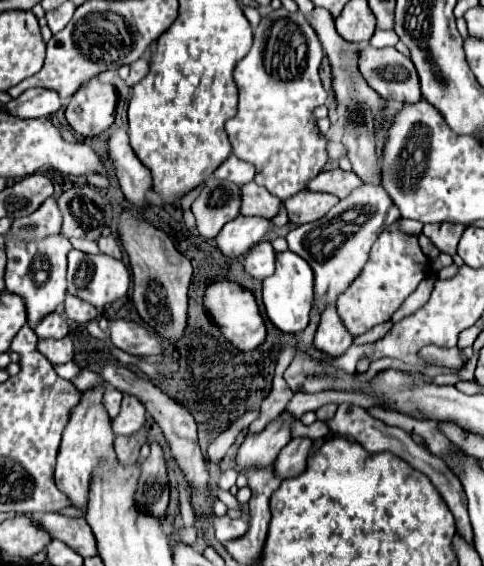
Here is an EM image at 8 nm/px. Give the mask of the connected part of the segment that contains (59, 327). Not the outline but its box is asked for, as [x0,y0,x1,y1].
[34,312,68,338]

